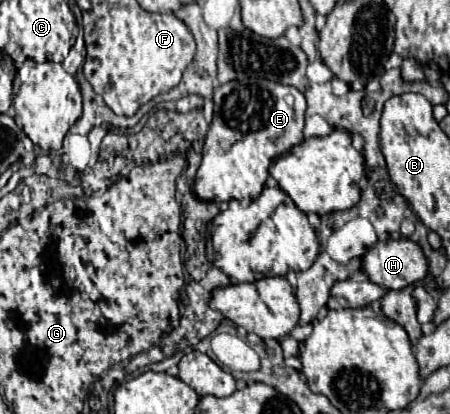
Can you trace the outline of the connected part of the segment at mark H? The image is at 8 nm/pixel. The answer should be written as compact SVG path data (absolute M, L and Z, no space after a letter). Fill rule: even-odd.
M379 239L377 247L369 247L369 251L361 255L361 271L369 281L383 289L403 289L427 275L427 259L419 245L411 239Z

